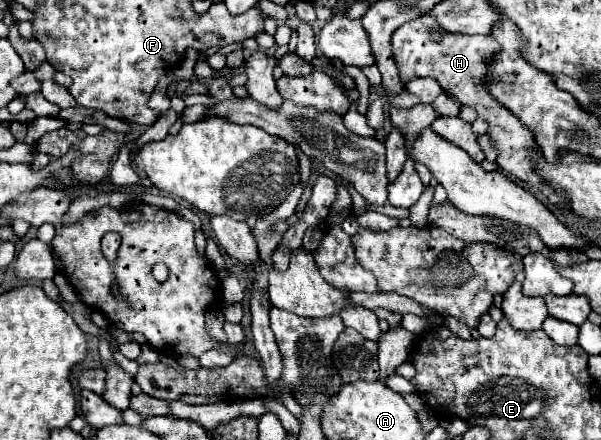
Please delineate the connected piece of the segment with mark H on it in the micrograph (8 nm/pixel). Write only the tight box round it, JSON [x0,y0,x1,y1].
[393,17,569,209]

